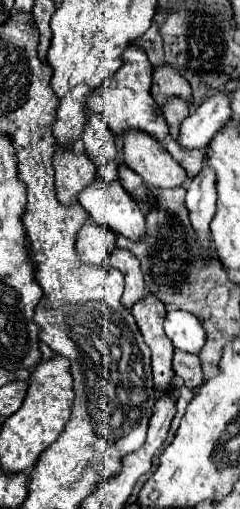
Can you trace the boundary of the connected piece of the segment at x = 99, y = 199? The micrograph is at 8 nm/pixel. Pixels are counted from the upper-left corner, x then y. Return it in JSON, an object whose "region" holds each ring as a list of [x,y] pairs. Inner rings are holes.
{"region":[[[95,177],[77,199],[95,223],[129,239],[145,237],[145,213],[123,189],[119,179],[105,183],[101,177]]]}

